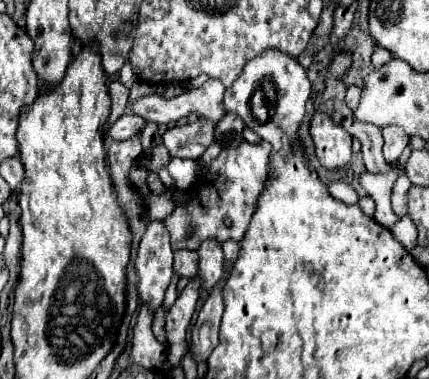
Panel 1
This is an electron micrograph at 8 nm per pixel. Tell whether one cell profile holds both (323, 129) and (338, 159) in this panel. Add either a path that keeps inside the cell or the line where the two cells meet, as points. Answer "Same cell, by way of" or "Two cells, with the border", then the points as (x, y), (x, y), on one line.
Same cell, by way of (338, 138), (341, 158)

